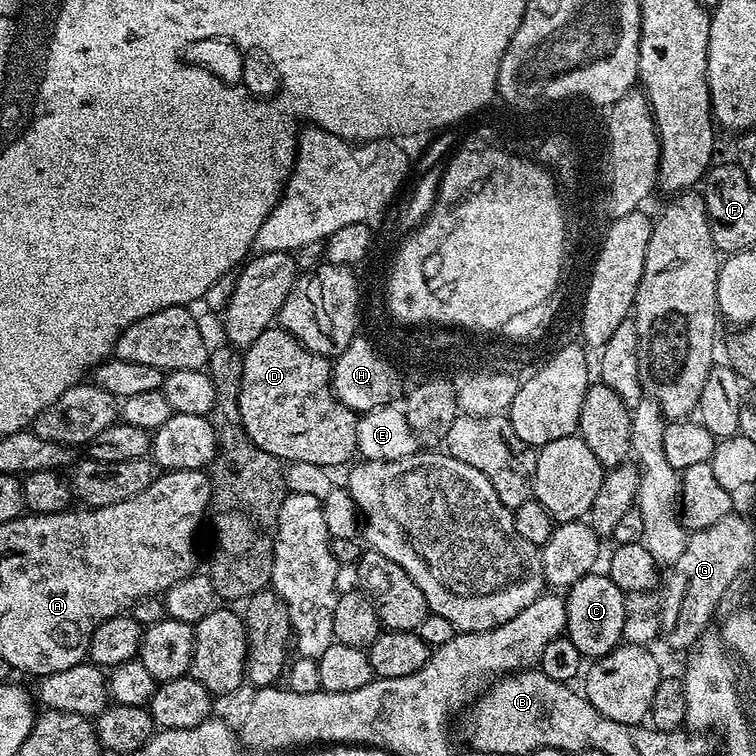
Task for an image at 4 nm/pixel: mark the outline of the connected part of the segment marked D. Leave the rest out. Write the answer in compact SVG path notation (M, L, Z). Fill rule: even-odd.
M273 326L258 334L250 347L243 349L240 362L240 389L238 410L240 424L254 446L266 450L288 464L313 463L314 466L332 470L357 455L356 421L357 413L342 406L332 393L332 364L329 357L319 356L302 346L282 327Z

